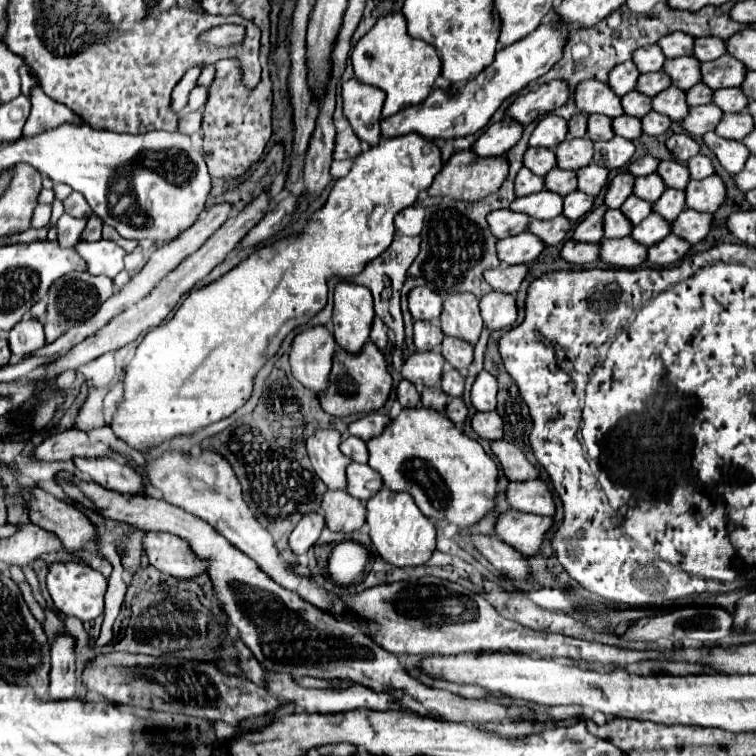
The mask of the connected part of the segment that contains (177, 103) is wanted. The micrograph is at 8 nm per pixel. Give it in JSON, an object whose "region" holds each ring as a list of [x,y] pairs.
{"region":[[[189,70],[185,74],[185,78],[181,78],[181,82],[173,88],[173,94],[171,94],[171,110],[175,114],[179,114],[187,106],[187,96],[195,88],[195,82],[197,82],[199,74],[201,74],[201,70]]]}

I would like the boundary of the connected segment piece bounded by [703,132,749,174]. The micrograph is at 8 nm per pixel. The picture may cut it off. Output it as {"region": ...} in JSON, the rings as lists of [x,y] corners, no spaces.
{"region":[[[707,132],[703,136],[703,142],[707,144],[707,148],[717,156],[719,164],[729,172],[729,174],[737,174],[737,170],[741,170],[741,166],[745,164],[745,158],[749,156],[749,152],[745,150],[743,142],[737,140],[727,140],[717,136],[715,132]]]}

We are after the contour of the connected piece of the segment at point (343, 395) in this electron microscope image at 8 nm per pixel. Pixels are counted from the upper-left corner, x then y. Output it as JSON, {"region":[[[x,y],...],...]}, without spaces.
{"region":[[[369,340],[359,354],[349,354],[337,348],[333,356],[333,368],[329,372],[329,382],[323,392],[317,394],[321,408],[331,416],[349,416],[349,414],[367,414],[379,410],[391,392],[391,374],[387,370],[385,356],[381,350]]]}

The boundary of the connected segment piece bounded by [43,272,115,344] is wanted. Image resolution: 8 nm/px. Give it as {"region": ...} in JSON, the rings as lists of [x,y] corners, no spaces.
{"region":[[[69,272],[69,274],[57,278],[47,294],[47,314],[43,320],[47,344],[57,340],[69,328],[89,320],[99,310],[101,302],[105,302],[105,298],[113,296],[113,292],[115,292],[115,284],[107,276],[93,276],[87,272]]]}

